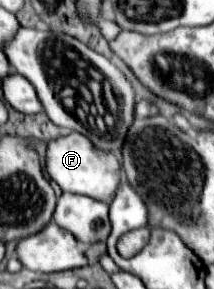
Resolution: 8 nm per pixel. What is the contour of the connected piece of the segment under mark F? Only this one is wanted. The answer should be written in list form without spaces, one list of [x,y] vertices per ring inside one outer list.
[[[71,133],[67,137],[55,139],[53,143],[47,145],[47,171],[51,179],[65,191],[65,193],[81,193],[105,203],[111,203],[113,193],[119,185],[119,175],[117,175],[119,163],[113,153],[103,153],[97,151],[87,137],[81,133]]]

